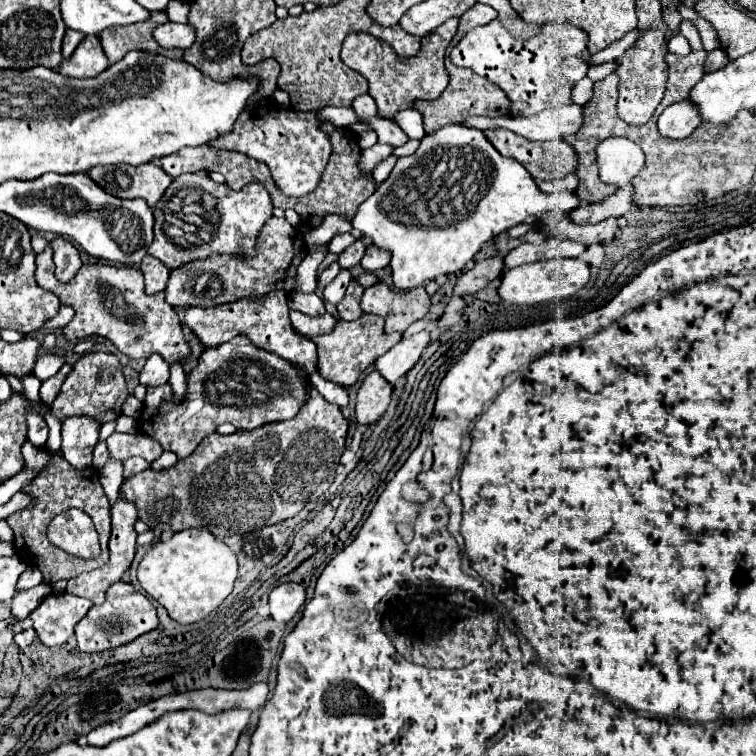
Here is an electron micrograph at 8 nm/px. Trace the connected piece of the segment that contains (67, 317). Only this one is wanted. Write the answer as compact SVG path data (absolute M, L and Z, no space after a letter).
M60 306L56 318L52 318L44 328L46 330L54 330L54 328L64 328L70 320L74 318L74 308L72 306Z

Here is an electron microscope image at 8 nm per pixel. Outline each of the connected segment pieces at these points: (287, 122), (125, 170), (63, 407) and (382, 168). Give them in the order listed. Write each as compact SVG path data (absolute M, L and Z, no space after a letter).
M276 104L256 108L256 110L244 110L236 122L234 128L218 136L210 142L212 148L220 150L234 150L242 152L254 160L262 160L270 166L272 178L278 184L280 192L286 196L304 196L316 188L320 182L320 176L324 172L324 164L328 164L330 158L330 138L320 128L324 122L316 112L290 112L288 108L280 108Z
M112 164L112 166L94 166L86 172L102 190L116 198L132 200L142 198L148 206L154 206L170 186L172 178L156 164Z
M88 352L72 366L72 372L62 384L62 390L50 410L60 420L64 420L64 416L92 416L100 422L108 422L118 418L118 412L126 398L128 398L128 390L126 390L120 360L114 354Z
M390 156L388 160L384 160L384 164L378 164L378 168L372 172L372 178L376 180L376 186L380 186L390 176L394 164L396 164L396 158L394 156Z

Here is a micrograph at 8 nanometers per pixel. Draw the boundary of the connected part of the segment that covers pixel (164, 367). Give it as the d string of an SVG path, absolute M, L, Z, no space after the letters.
M152 354L142 372L140 372L140 384L144 384L146 388L156 388L156 386L162 386L168 382L168 376L170 376L170 368L168 364L164 364L162 356L156 356Z

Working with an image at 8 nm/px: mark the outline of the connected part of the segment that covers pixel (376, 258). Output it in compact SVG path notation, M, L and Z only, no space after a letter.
M370 244L370 246L366 248L364 258L360 260L360 266L362 266L364 270L368 270L368 272L382 270L382 268L386 268L388 264L390 264L390 252L388 252L388 250L382 250L382 248L374 246L374 244Z

